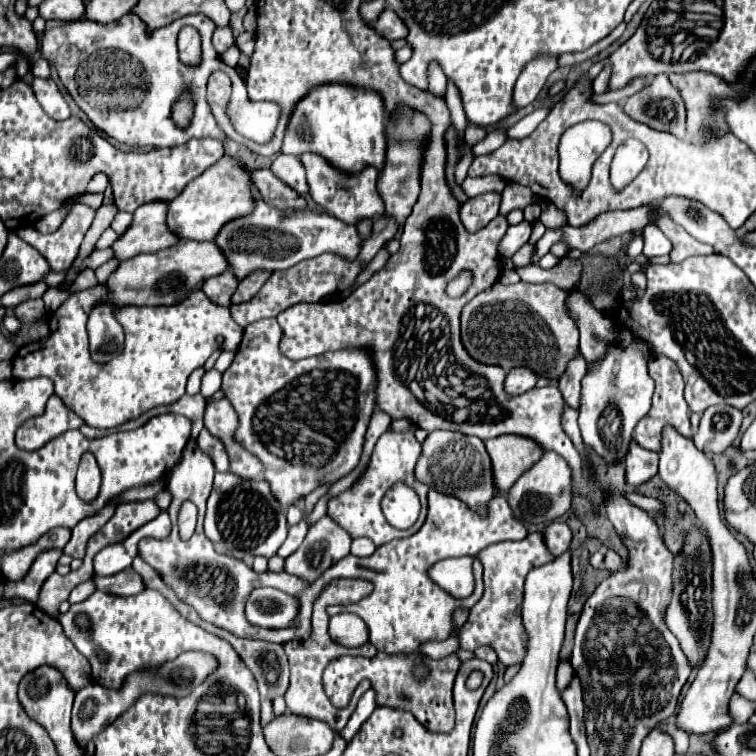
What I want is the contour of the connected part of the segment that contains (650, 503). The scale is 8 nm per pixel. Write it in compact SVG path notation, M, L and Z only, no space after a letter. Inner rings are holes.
M636 493L636 497L632 499L632 503L634 505L638 505L638 507L642 507L642 509L646 509L646 511L660 511L662 509L662 503L658 501L658 499L652 499L652 497L644 497L644 495L638 495Z

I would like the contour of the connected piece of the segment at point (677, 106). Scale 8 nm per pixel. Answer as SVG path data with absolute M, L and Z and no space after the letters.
M656 75L642 91L632 95L624 111L656 131L672 133L678 139L686 135L686 105L666 75Z

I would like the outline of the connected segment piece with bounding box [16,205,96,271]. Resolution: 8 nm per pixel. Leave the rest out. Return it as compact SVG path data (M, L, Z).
M74 205L58 231L42 235L36 229L16 229L16 235L34 249L38 249L50 263L52 271L62 271L72 265L76 257L74 253L78 253L80 243L92 225L94 215L94 209L86 205Z

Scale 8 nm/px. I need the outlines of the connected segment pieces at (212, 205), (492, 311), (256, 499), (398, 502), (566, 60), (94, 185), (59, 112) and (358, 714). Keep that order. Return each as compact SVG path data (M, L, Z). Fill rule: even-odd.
M224 155L168 203L166 225L180 241L212 241L216 231L220 231L220 225L224 225L228 219L248 215L248 211L252 211L250 173L242 169L234 159Z
M520 281L508 287L496 283L494 287L478 293L470 303L464 305L460 315L462 345L468 351L468 355L478 363L498 365L498 367L504 367L506 371L526 365L538 377L558 381L564 375L568 363L578 355L578 325L574 317L568 313L566 299L568 299L568 291L558 289L554 283L532 285L532 283Z
M216 473L214 489L208 497L204 531L214 545L218 545L222 551L236 559L244 559L250 555L272 557L286 539L288 523L280 503L272 499L272 493L268 491L268 483L264 483L264 477L246 481L238 475Z
M396 483L384 499L382 499L382 511L388 523L396 529L408 529L414 525L420 513L420 501L418 495L412 491L412 487L404 483Z
M622 22L608 36L594 44L586 51L578 51L578 53L564 53L564 55L560 57L560 67L572 67L572 65L577 65L588 59L591 59L614 43L614 41L616 41L616 39L618 39L618 37L624 33L625 29L626 23Z
M94 175L92 181L88 183L88 193L104 193L108 187L108 177L106 175Z
M34 79L32 81L34 95L42 109L52 117L52 119L68 119L70 117L70 107L64 101L58 85L52 79Z
M368 689L368 691L358 699L356 711L352 713L352 717L350 717L350 721L346 723L344 731L340 731L340 737L346 739L346 741L350 741L350 739L356 735L356 731L360 729L360 725L368 719L368 715L372 715L374 709L376 709L376 703L374 703L374 691Z

